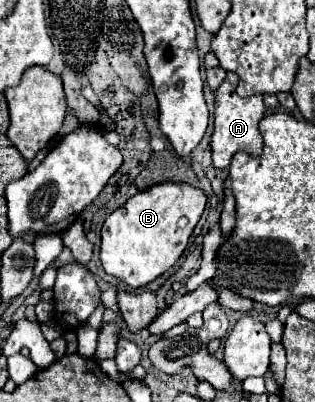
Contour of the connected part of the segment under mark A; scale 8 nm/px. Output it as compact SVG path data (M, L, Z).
M227 73L225 81L215 93L215 129L211 135L211 149L213 149L213 165L225 165L225 169L231 163L231 157L239 149L247 149L251 155L259 155L259 149L263 149L263 137L259 133L259 121L265 113L265 103L263 95L253 95L253 97L239 97L235 87L239 83L239 77L235 73Z

